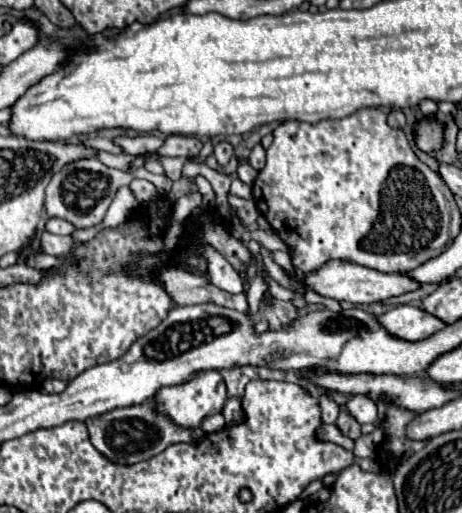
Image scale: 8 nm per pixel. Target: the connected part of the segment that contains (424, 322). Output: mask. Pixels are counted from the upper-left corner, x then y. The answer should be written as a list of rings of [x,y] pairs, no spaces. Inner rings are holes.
[[[409,304],[389,310],[387,314],[379,316],[379,320],[391,334],[395,334],[397,338],[409,340],[409,342],[429,338],[431,334],[445,328],[445,322],[441,318],[437,318],[421,308],[409,306]]]

